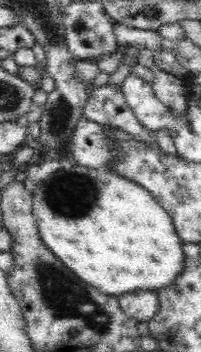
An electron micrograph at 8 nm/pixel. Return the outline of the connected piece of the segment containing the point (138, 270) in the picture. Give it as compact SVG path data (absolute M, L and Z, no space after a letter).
M74 165L72 170L68 172L54 172L50 174L46 180L33 191L33 216L36 220L39 238L42 243L66 266L70 268L80 280L84 280L86 284L98 288L102 294L117 296L126 295L136 290L141 291L160 291L161 288L169 287L178 274L182 273L184 269L184 254L182 251L182 239L178 238L175 232L173 221L170 219L168 213L162 209L162 206L143 188L133 180L128 180L126 177L118 175L118 173L98 172L98 170L82 165Z

